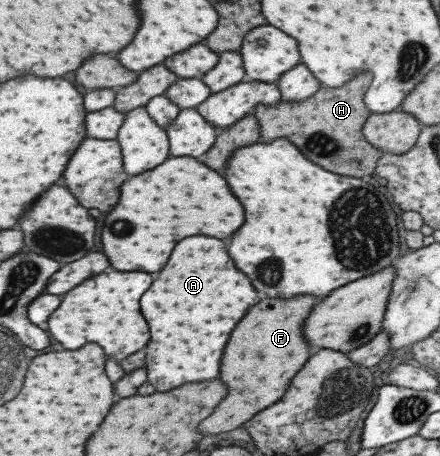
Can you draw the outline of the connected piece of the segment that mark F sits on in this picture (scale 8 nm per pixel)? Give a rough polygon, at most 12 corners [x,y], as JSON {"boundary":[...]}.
{"boundary":[[263,299],[231,333],[229,393],[199,433],[229,433],[283,397],[311,355],[315,299]]}

